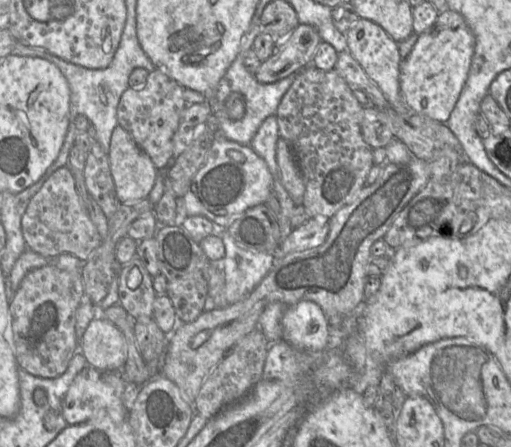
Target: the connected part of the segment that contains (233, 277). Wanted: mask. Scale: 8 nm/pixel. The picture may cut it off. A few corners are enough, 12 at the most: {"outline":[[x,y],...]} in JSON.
{"outline":[[227,229],[219,264],[228,305],[245,299],[273,267],[272,253],[238,246]]}

